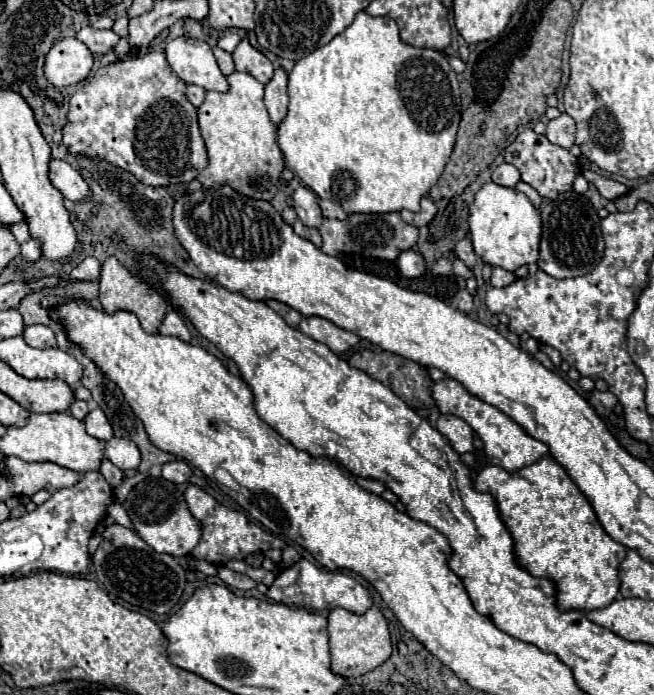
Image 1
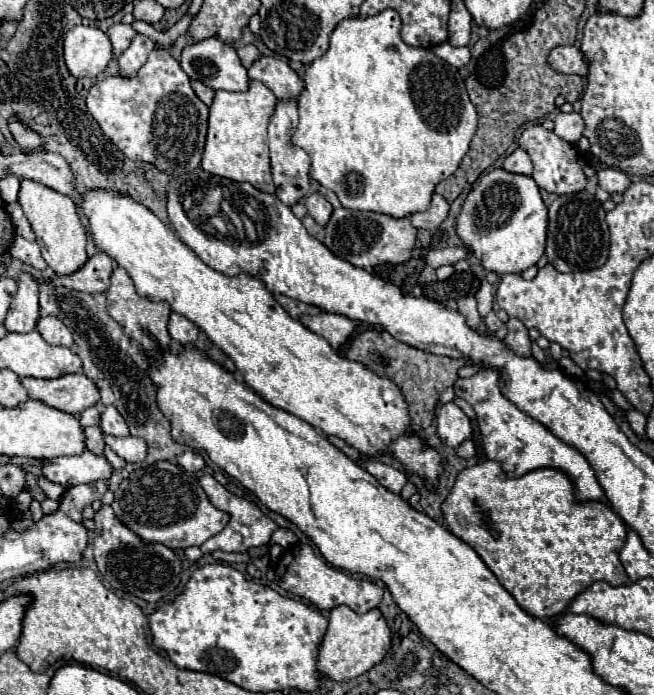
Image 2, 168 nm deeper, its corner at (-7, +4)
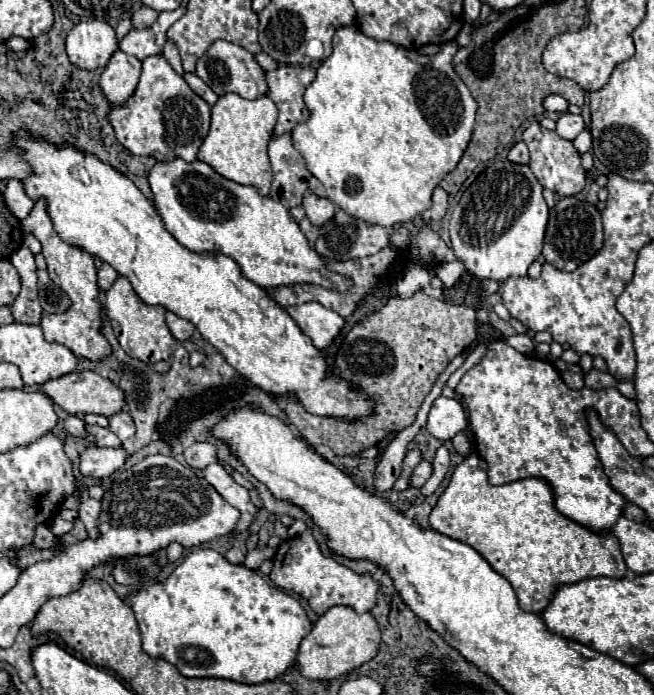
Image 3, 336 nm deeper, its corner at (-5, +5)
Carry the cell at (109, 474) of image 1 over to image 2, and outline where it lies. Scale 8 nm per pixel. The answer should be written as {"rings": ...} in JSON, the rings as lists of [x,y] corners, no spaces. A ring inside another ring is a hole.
{"rings":[[[92,426],[92,428],[86,428],[84,430],[86,434],[86,448],[94,454],[102,454],[104,450],[104,440],[102,440],[102,432],[98,426]]]}

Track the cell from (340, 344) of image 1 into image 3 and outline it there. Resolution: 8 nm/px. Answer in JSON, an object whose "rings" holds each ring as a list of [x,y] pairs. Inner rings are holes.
{"rings":[[[304,303],[288,307],[286,311],[304,329],[304,333],[312,337],[312,343],[318,349],[326,349],[344,325],[344,319],[338,313],[322,307],[320,303]]]}

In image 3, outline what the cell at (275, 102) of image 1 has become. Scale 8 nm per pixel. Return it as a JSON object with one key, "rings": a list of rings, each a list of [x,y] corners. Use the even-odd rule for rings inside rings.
{"rings":[[[290,133],[270,137],[268,157],[274,173],[270,197],[280,201],[286,209],[302,205],[302,197],[308,191],[308,179],[312,175],[304,157],[294,149]]]}

